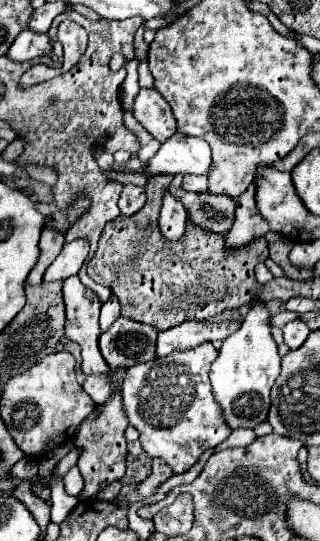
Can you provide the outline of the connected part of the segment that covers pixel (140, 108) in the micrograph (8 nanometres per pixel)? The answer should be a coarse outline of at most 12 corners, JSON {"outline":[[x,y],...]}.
{"outline":[[141,89],[135,119],[161,144],[177,133],[171,105]]}

